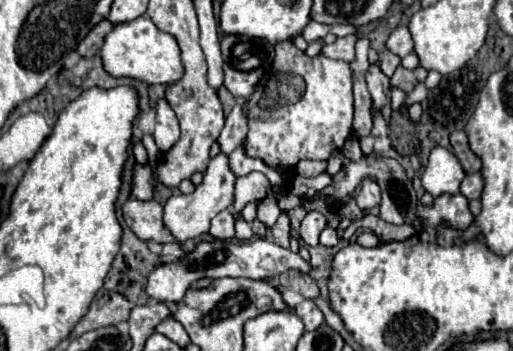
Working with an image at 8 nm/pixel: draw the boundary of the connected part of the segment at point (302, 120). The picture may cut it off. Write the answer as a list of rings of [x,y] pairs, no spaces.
[[[278,42],[272,68],[260,80],[262,96],[250,108],[248,116],[248,136],[244,142],[246,156],[260,158],[264,164],[274,168],[284,182],[290,182],[290,174],[300,160],[328,160],[334,150],[340,150],[344,140],[352,134],[352,76],[350,66],[342,60],[332,60],[326,56],[306,56],[292,42]]]

